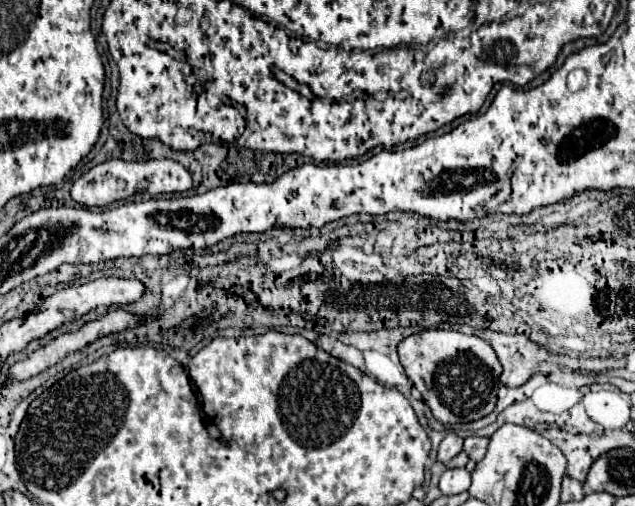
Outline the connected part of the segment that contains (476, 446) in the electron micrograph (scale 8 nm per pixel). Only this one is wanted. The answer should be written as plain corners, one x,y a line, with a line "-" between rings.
469,436
469,438
465,438
463,450
467,452
467,456
469,456
471,460
479,462
479,460
485,456
485,452
487,452
487,442
489,442
489,438
481,438
481,436

